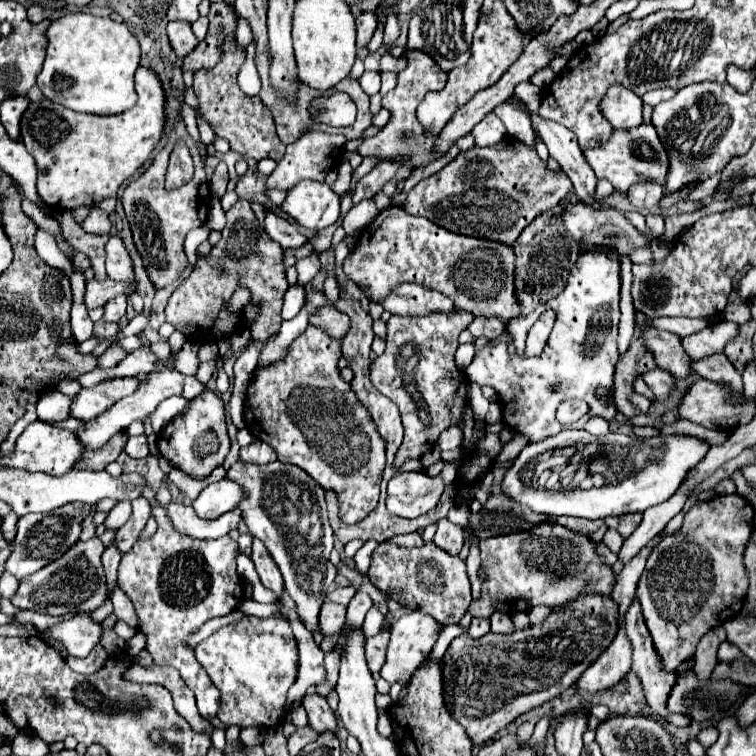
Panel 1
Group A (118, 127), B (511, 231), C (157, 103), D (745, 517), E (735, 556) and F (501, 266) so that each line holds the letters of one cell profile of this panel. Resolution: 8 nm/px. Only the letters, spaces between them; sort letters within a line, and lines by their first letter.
A C
B
D E
F

